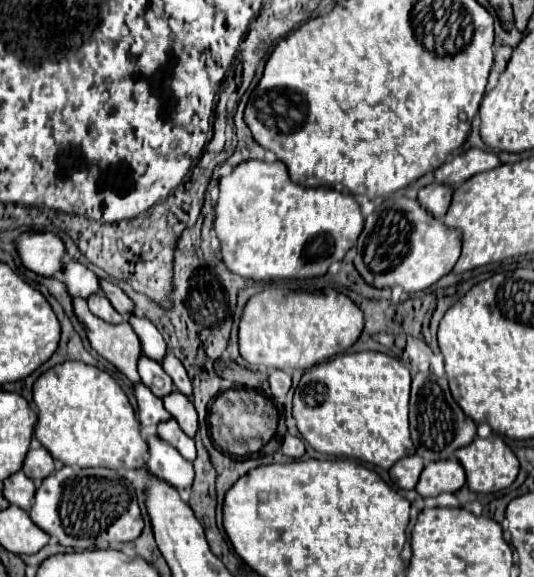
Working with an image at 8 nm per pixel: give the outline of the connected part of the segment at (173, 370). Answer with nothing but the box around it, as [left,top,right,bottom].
[160,353,192,395]

